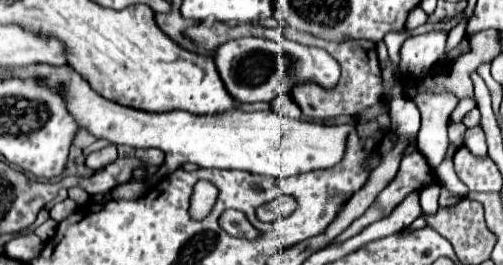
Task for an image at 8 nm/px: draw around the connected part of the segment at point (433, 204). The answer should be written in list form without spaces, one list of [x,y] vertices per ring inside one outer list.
[[[434,185],[434,187],[428,187],[420,193],[420,205],[422,205],[422,211],[426,215],[436,215],[438,211],[438,195],[440,195],[440,185]]]

